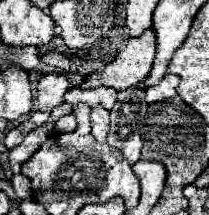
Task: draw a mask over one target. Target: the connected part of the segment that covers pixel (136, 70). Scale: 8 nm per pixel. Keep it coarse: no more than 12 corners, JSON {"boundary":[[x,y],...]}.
{"boundary":[[156,36],[130,38],[80,88],[126,90],[150,74]]}

